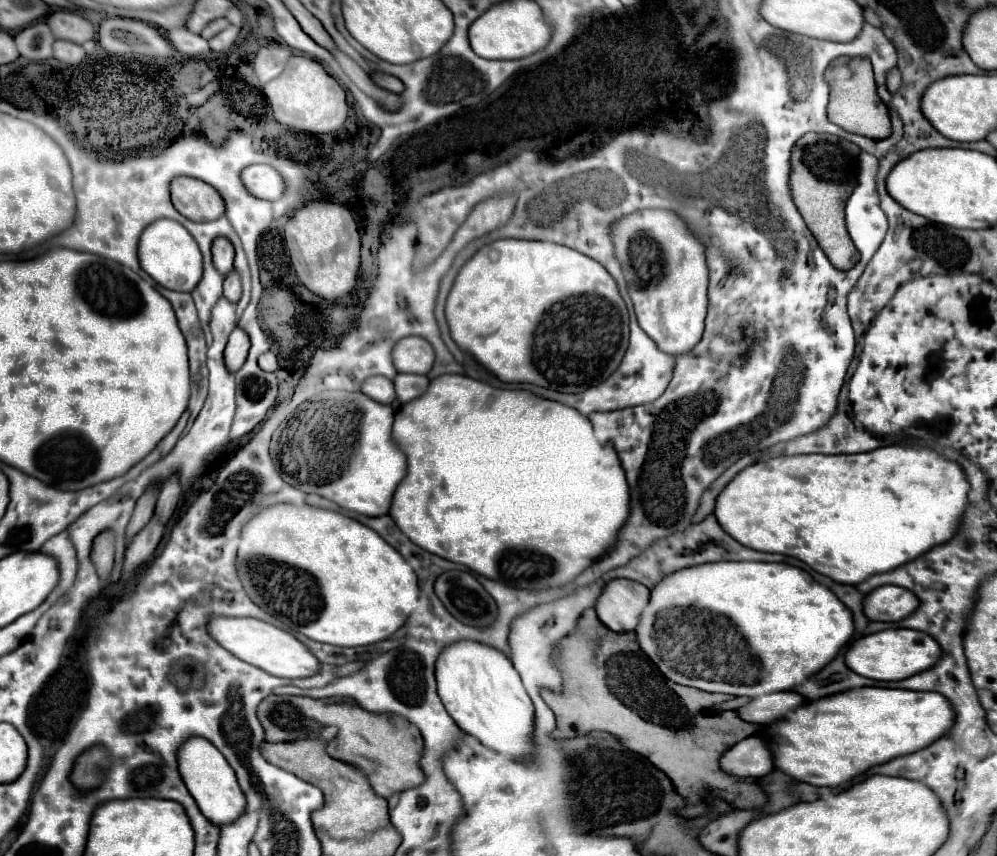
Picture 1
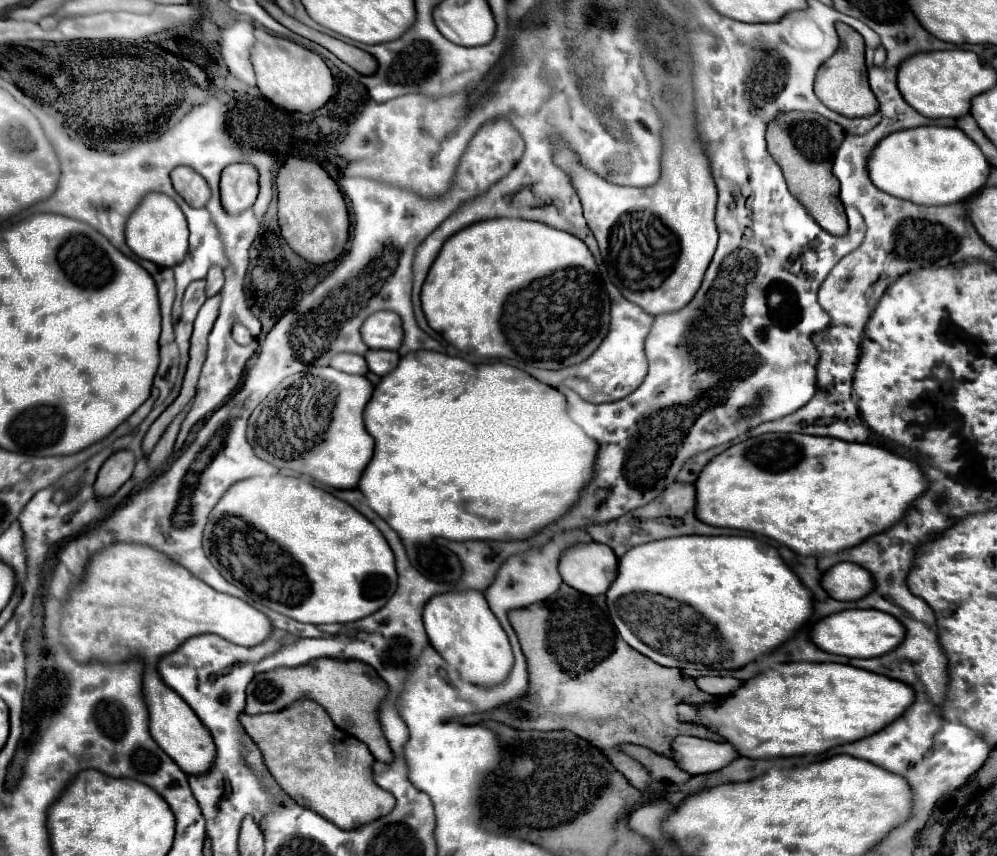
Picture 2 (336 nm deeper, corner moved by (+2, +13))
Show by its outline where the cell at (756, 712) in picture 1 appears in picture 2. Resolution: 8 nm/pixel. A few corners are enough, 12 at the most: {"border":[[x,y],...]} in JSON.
{"border":[[700,676],[696,686],[712,696],[728,696],[742,682],[730,676]]}

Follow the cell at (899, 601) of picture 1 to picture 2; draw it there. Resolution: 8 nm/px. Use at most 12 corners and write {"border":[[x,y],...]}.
{"border":[[850,562],[834,564],[820,584],[834,600],[860,600],[874,588]]}

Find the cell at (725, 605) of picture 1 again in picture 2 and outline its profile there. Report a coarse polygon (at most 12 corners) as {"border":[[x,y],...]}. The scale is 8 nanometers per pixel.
{"border":[[754,536],[618,558],[608,614],[640,654],[726,670],[812,616]]}

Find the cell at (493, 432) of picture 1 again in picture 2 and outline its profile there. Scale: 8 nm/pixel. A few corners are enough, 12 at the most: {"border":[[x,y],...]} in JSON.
{"border":[[422,350],[364,408],[402,544],[524,540],[592,478],[566,398]]}

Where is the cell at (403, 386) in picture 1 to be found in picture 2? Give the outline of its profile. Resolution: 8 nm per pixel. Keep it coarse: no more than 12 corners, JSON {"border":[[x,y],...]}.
{"border":[[392,350],[364,354],[370,372],[384,376],[396,368],[400,354]]}

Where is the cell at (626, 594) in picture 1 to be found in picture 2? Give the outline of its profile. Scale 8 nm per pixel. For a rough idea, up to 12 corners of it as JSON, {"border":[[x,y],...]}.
{"border":[[598,542],[562,552],[562,580],[588,596],[608,590],[618,558]]}

